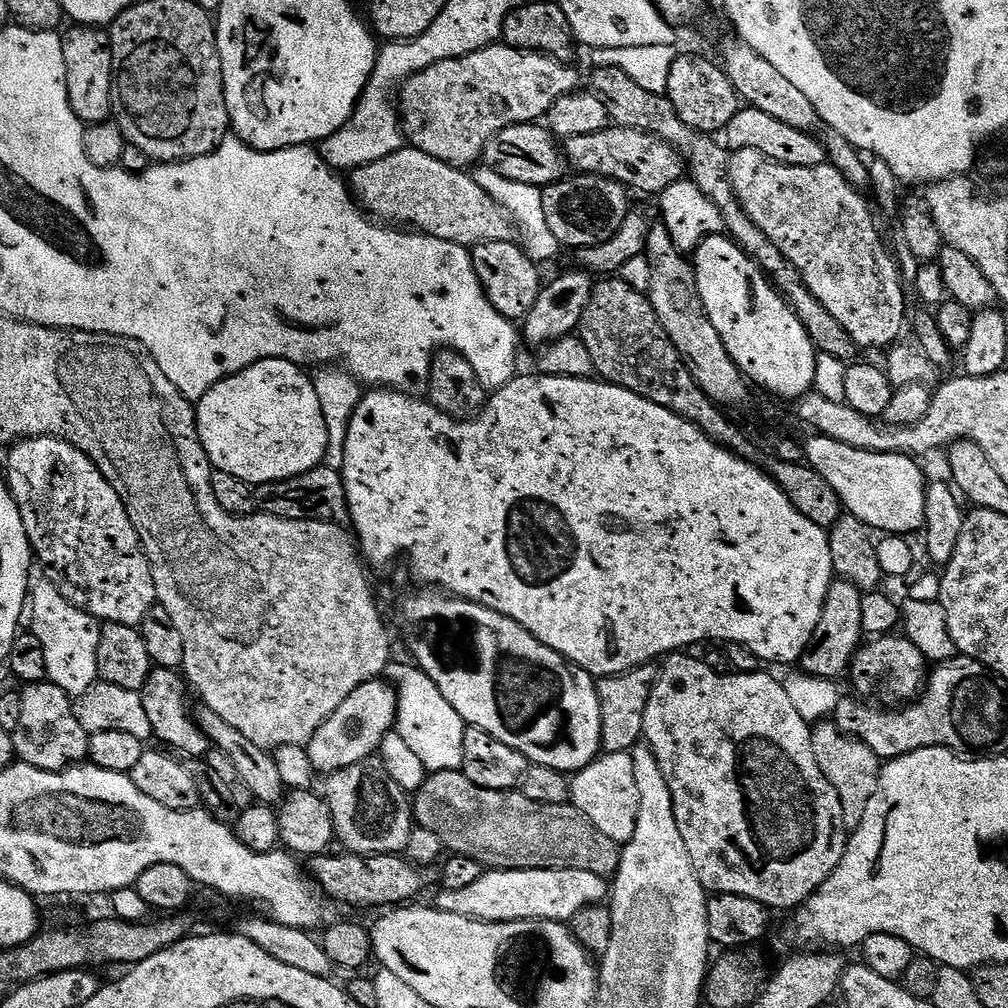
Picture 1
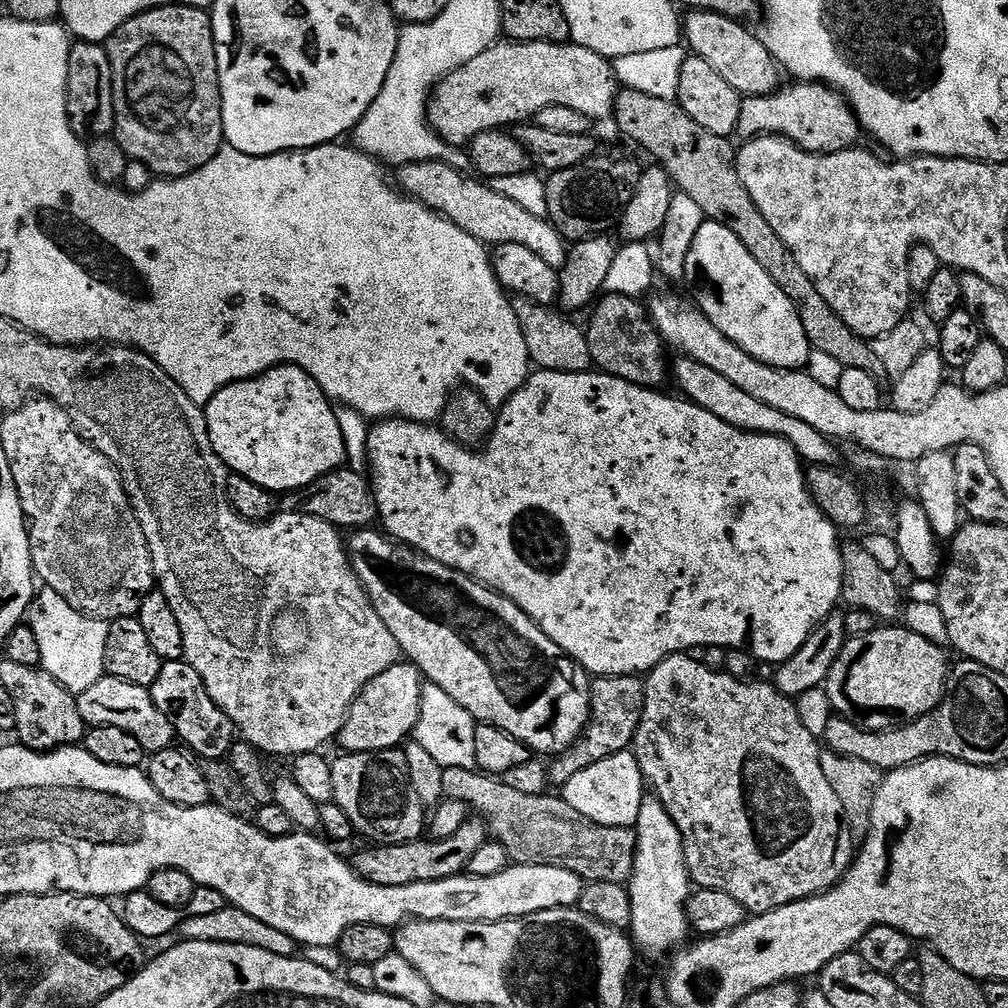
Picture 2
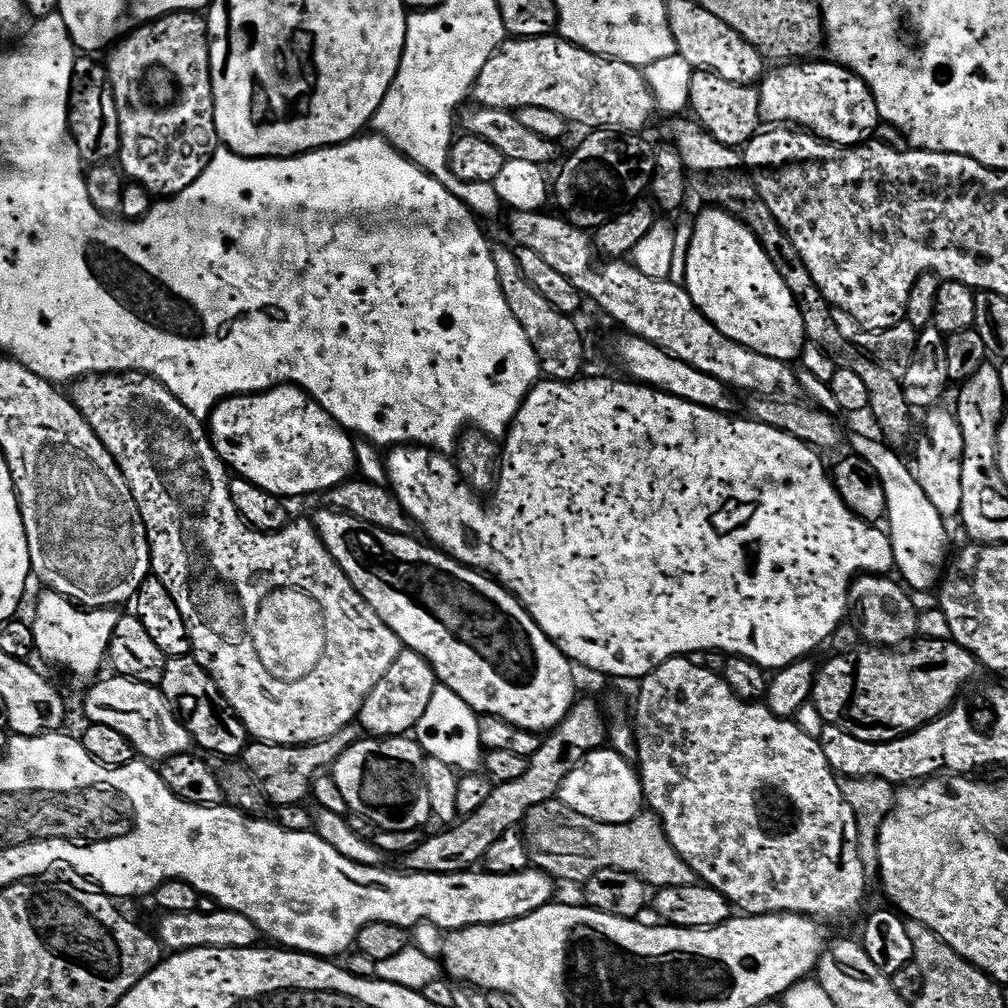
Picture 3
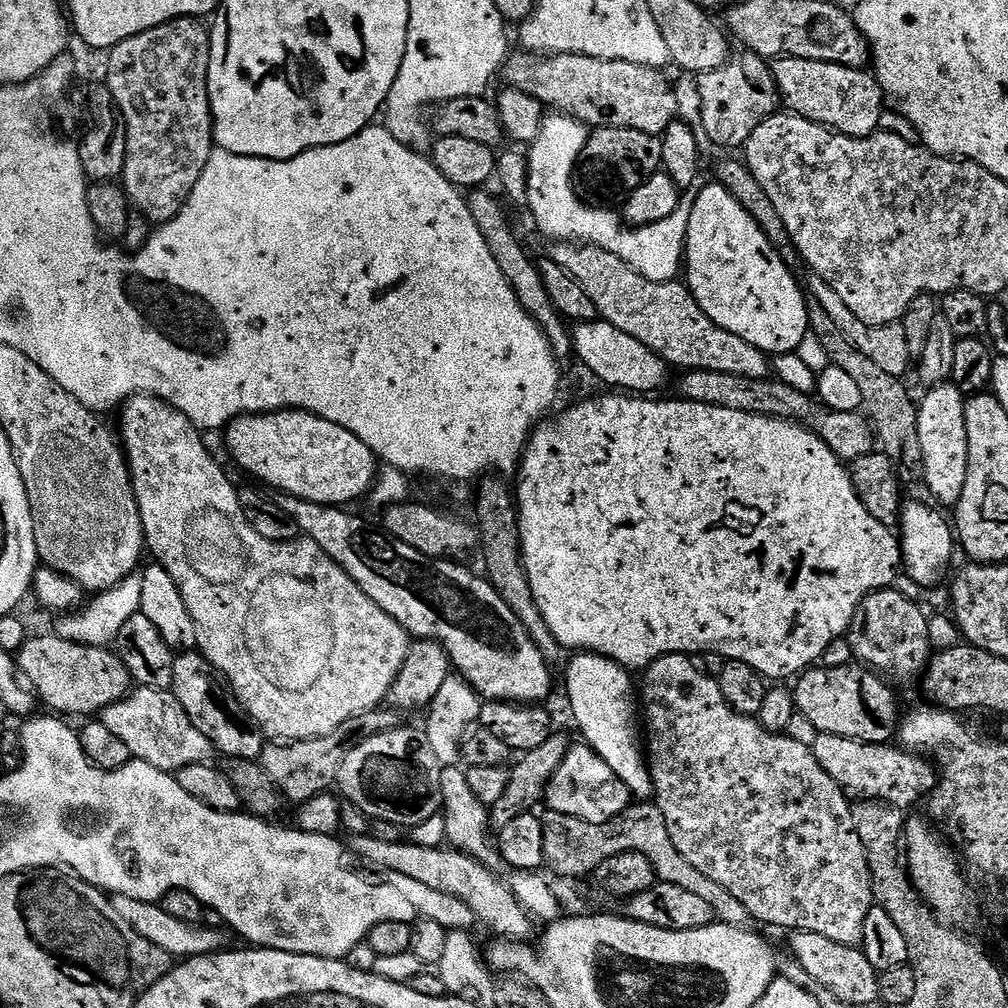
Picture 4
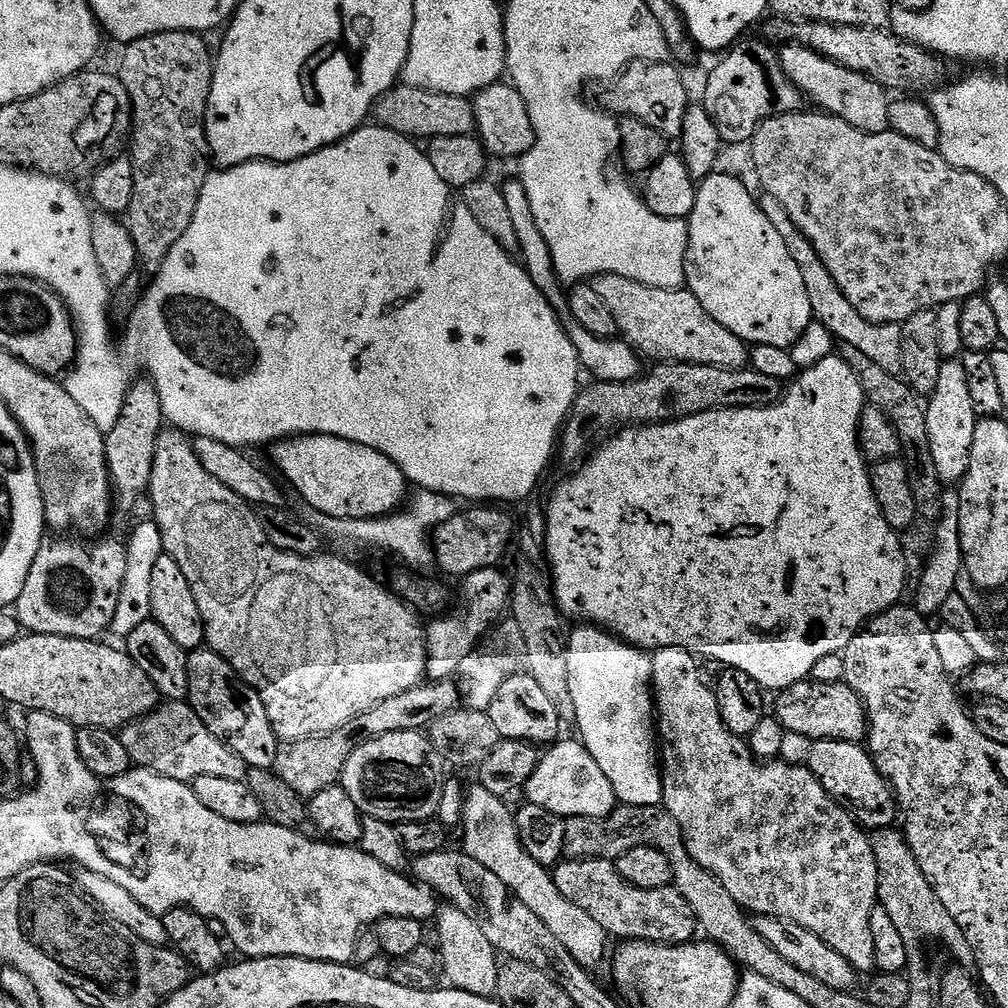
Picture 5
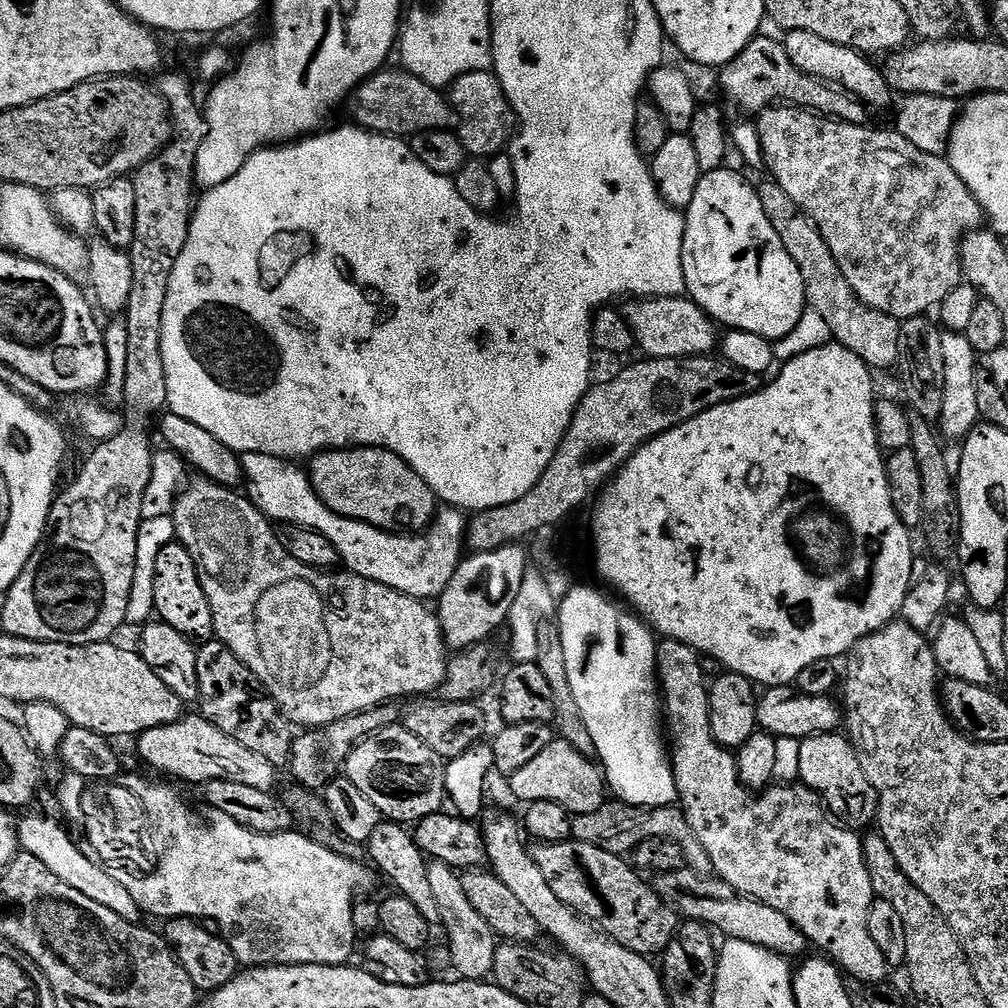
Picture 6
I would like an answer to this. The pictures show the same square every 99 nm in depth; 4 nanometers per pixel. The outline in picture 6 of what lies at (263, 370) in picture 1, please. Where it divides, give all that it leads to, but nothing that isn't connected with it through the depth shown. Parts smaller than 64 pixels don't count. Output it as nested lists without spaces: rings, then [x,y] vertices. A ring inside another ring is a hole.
[[[338,448],[318,452],[311,457],[310,479],[316,499],[336,516],[345,516],[348,522],[369,524],[384,532],[397,534],[419,534],[432,523],[437,511],[438,501],[430,486],[414,474],[414,470],[398,454],[387,452],[384,448]]]

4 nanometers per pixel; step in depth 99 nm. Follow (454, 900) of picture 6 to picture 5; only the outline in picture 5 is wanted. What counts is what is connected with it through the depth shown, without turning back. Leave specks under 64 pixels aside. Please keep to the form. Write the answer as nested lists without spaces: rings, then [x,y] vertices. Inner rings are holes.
[[[444,906],[436,916],[436,936],[440,939],[438,947],[442,954],[443,979],[451,987],[462,990],[466,994],[495,997],[500,969],[498,953],[494,946],[490,946],[486,934],[478,930],[474,918],[466,918],[462,910]]]

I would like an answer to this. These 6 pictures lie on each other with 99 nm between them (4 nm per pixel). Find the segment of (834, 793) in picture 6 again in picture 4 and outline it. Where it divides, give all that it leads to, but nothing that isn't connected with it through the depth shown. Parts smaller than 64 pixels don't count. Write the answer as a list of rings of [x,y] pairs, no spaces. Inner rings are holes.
[[[820,734],[811,750],[822,770],[826,770],[826,774],[830,774],[830,778],[834,778],[836,785],[844,789],[849,797],[860,796],[856,798],[864,802],[891,804],[893,808],[909,810],[908,808],[914,807],[927,792],[937,791],[938,772],[927,759],[903,747],[892,747],[891,743],[863,744],[861,740]]]

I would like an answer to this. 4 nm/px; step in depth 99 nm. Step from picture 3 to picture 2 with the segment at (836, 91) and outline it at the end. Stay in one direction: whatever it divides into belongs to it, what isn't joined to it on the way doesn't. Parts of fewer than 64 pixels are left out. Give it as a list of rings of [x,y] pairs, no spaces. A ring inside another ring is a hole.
[[[792,82],[789,88],[777,87],[769,96],[746,96],[741,99],[742,114],[738,118],[738,126],[734,133],[737,141],[756,140],[760,136],[781,136],[802,150],[814,154],[834,154],[847,148],[857,147],[859,136],[862,136],[860,119],[852,111],[851,104],[840,93],[827,84],[811,82]]]

